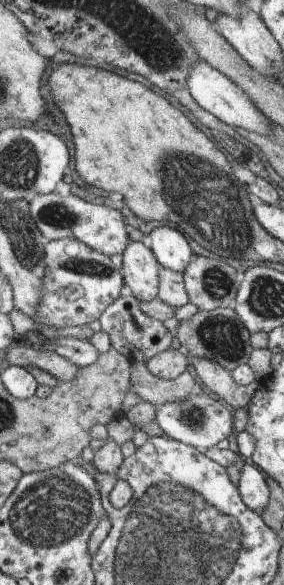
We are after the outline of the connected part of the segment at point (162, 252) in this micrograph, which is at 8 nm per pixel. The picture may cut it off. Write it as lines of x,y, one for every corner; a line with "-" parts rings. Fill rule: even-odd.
162,225
154,229
147,236
149,248
159,258
160,265
172,269
176,273
183,273
190,263
193,251
184,234
170,225

